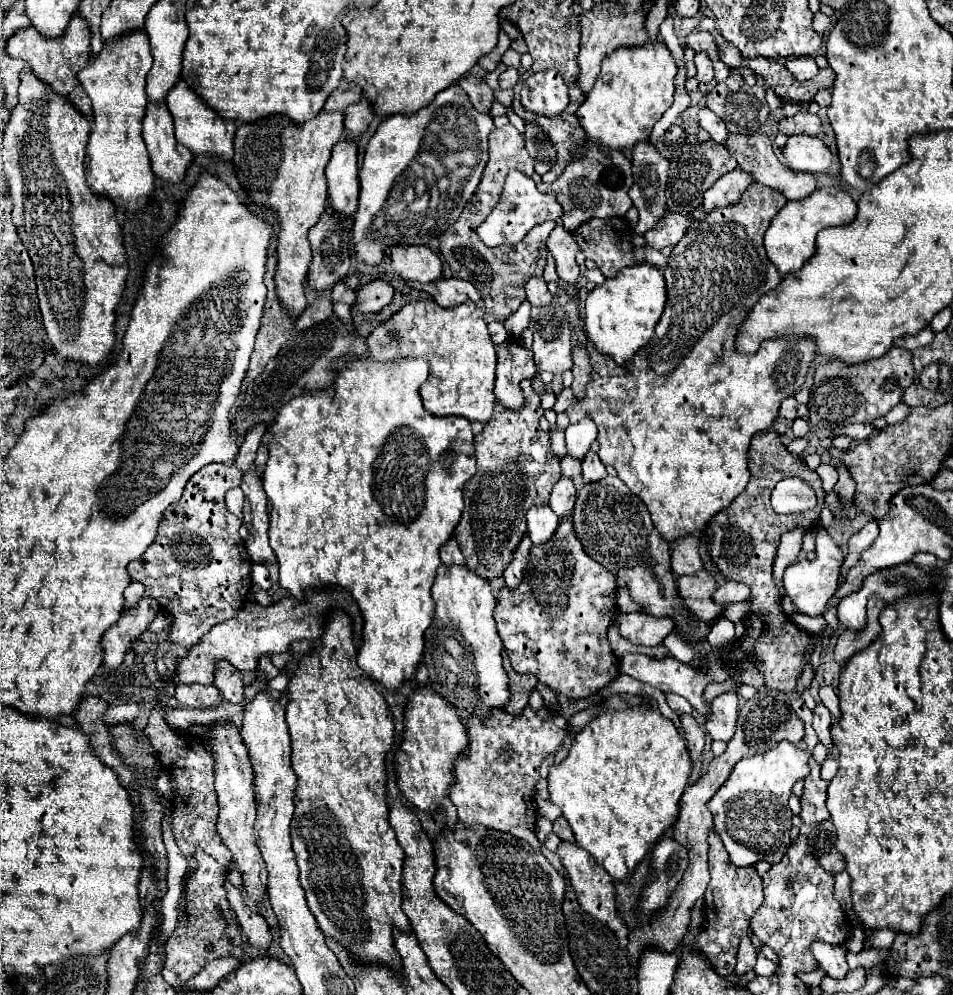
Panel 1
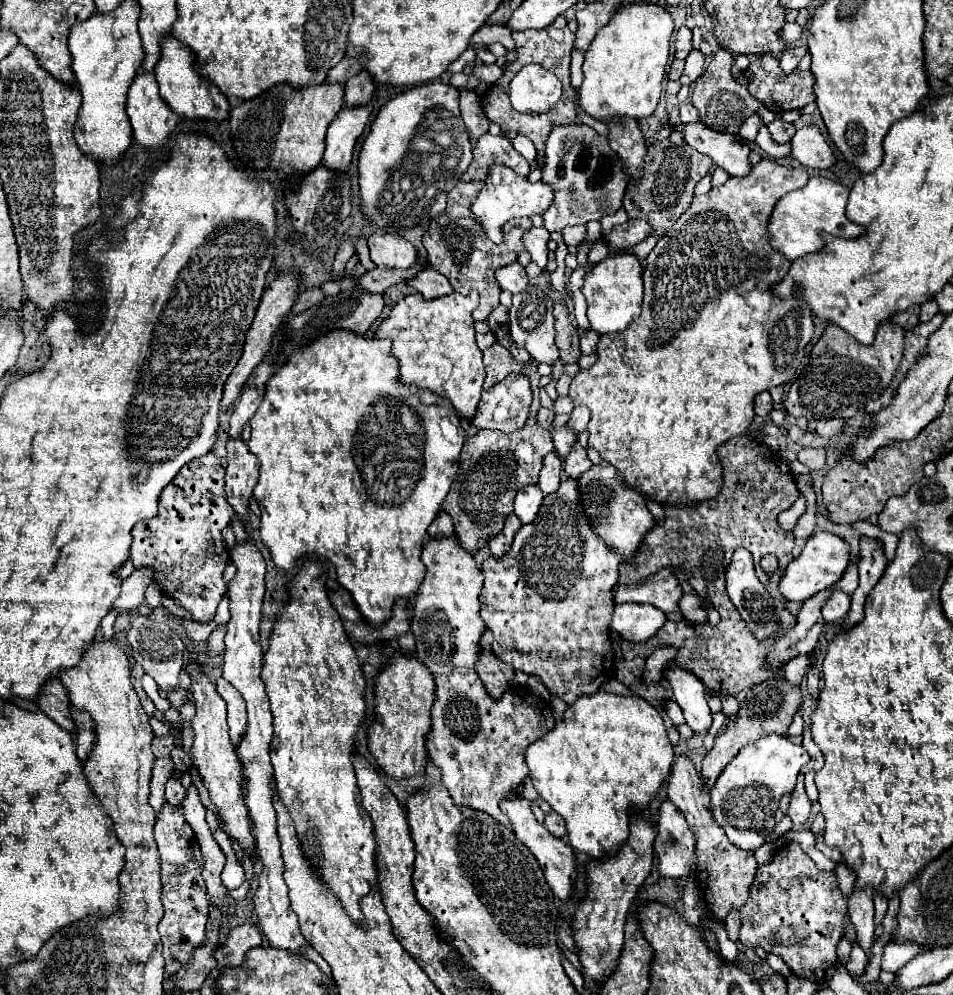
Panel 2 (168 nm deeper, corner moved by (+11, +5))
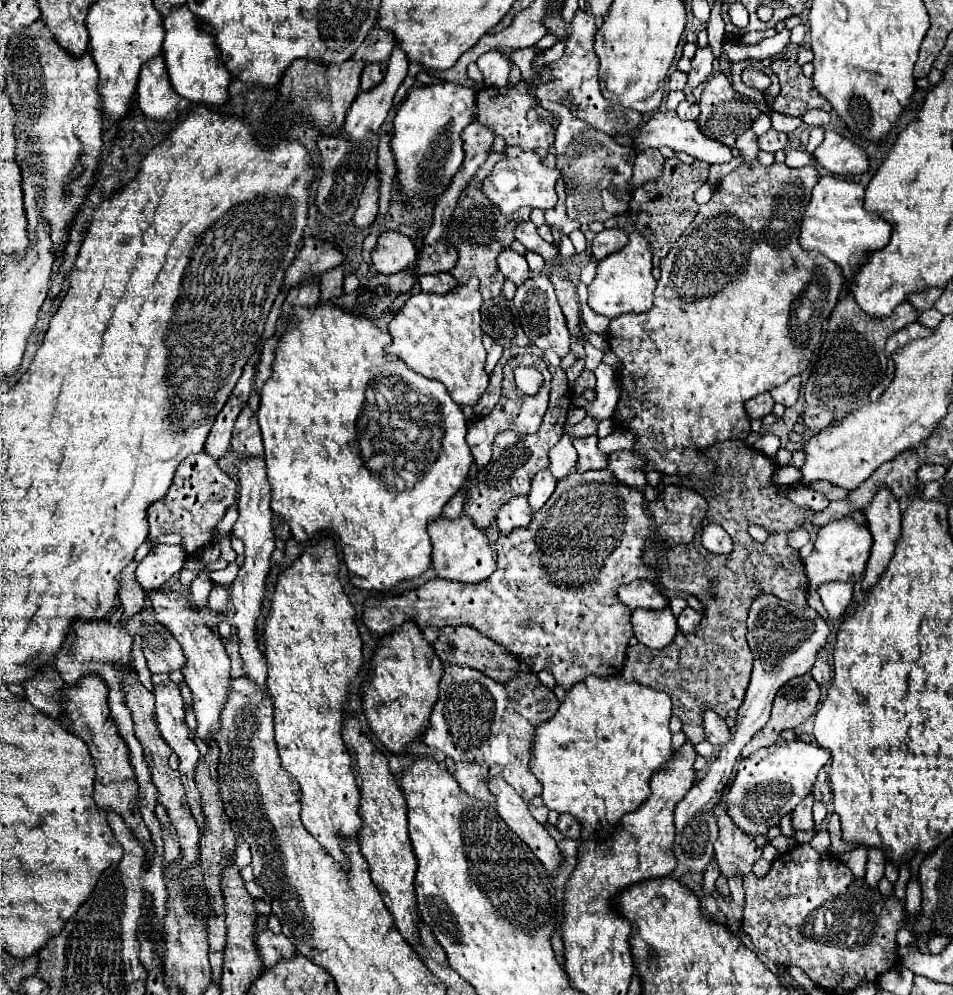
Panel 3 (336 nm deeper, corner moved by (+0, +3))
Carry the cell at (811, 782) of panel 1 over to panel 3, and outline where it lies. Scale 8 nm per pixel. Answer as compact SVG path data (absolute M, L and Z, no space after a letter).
M807 795L793 811L793 827L795 829L803 829L803 831L813 831L815 829L815 821L813 821L813 795Z

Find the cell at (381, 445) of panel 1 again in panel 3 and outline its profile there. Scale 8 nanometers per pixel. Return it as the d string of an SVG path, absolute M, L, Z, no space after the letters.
M329 301L319 303L315 309L297 309L295 327L285 331L285 335L279 341L279 347L275 349L273 375L263 385L261 407L257 411L259 427L263 433L263 445L265 445L267 479L273 487L273 499L271 499L273 521L287 523L297 543L311 541L319 531L333 531L341 541L351 583L355 587L365 587L375 591L391 591L395 585L403 581L421 577L431 567L431 541L429 541L427 525L437 517L441 517L443 507L461 489L473 463L471 449L465 443L467 421L463 417L461 407L449 397L447 389L439 381L427 379L407 369L407 365L399 361L399 357L389 355L385 351L385 347L389 345L391 345L391 335L379 331L373 321L351 317L349 313L343 313L339 307L331 305Z

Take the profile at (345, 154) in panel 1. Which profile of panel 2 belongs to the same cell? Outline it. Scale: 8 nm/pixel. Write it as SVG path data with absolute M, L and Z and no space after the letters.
M374 99L368 103L368 107L344 107L336 119L328 125L328 135L326 135L326 151L324 151L324 165L336 171L346 171L352 155L354 155L354 145L358 137L364 133L370 113L374 109Z

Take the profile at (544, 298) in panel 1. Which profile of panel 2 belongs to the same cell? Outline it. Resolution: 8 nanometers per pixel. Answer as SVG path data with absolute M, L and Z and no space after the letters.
M512 261L506 267L498 267L496 281L502 289L506 289L510 293L520 293L528 287L528 275L518 261Z

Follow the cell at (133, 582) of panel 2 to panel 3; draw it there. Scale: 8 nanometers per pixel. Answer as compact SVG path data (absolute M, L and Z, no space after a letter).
M157 545L137 567L135 579L145 591L157 591L181 571L185 553L179 545Z

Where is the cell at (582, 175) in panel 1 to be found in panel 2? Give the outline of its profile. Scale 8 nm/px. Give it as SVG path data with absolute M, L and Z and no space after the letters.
M584 123L574 125L556 125L552 127L548 139L546 139L546 163L544 163L544 183L550 183L554 189L554 201L548 207L548 211L542 215L544 227L550 233L560 233L566 225L586 225L588 221L598 221L604 215L612 215L622 207L622 197L628 185L628 175L624 173L624 165L620 157L610 149L608 139L604 135L598 135L592 127Z

